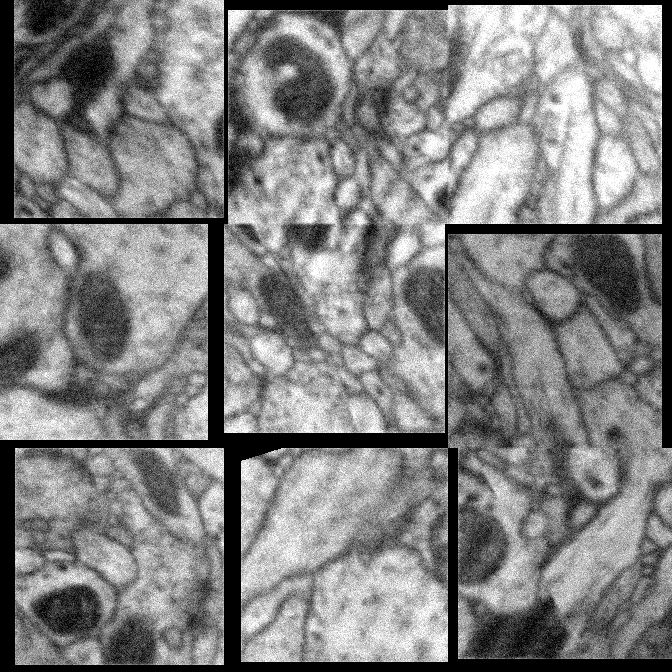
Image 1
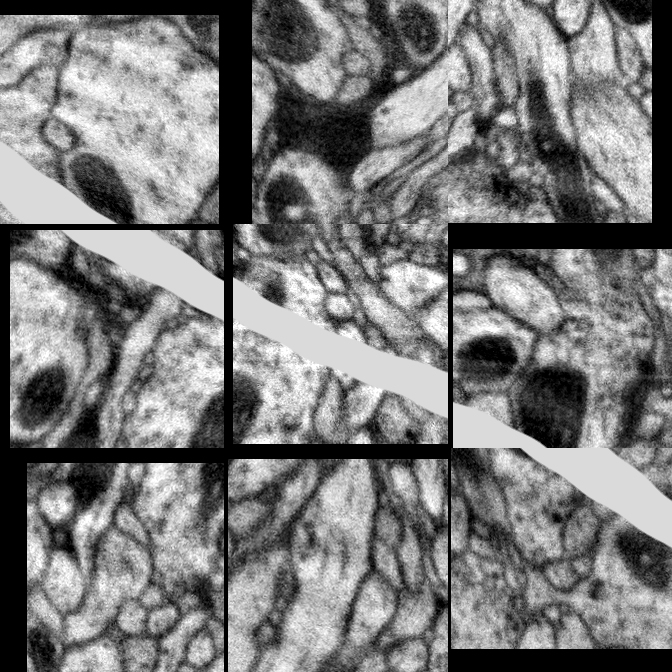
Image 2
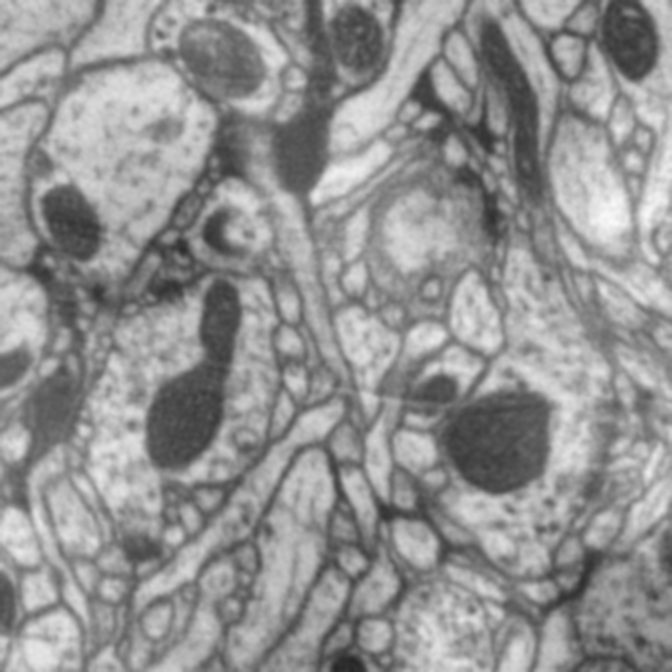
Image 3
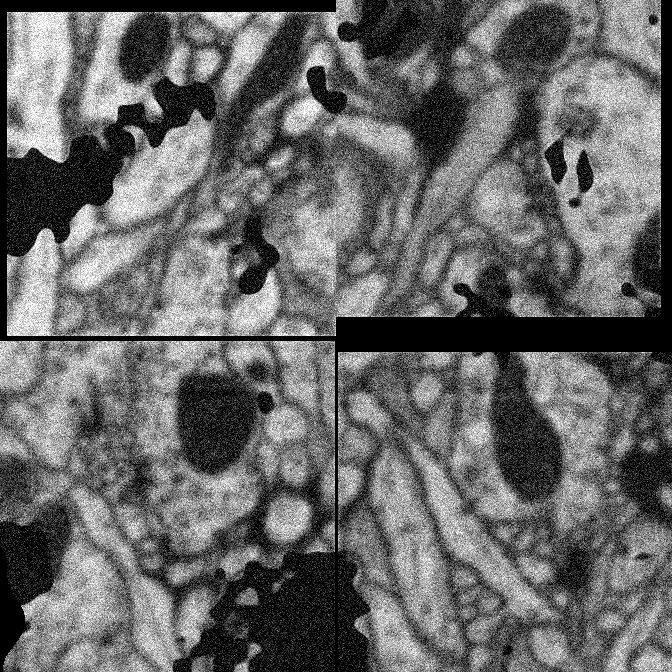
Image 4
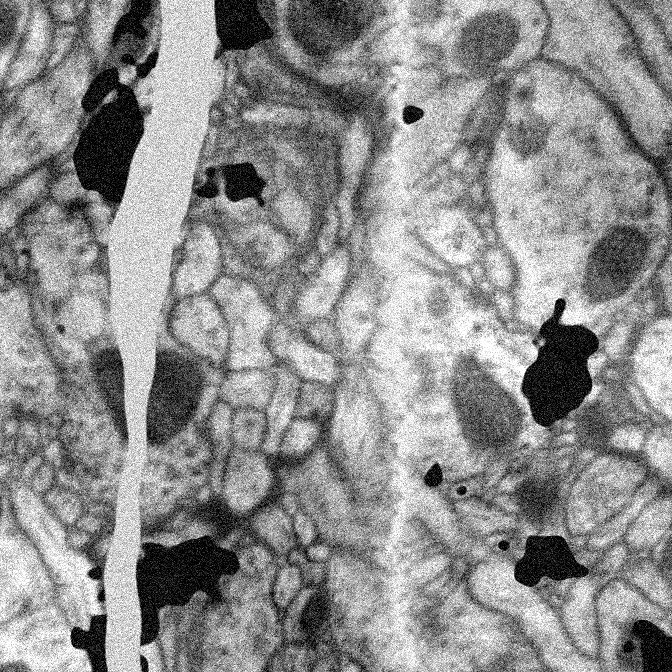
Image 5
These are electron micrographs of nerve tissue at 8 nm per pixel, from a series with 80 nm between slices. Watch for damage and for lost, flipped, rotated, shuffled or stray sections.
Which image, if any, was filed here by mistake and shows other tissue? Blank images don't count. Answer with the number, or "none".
none

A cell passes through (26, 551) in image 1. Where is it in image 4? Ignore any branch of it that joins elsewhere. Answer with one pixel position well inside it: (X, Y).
(347, 308)

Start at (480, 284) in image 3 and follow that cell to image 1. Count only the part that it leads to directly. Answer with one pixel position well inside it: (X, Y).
(98, 551)

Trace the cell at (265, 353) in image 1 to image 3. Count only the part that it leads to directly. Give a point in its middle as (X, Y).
(415, 539)

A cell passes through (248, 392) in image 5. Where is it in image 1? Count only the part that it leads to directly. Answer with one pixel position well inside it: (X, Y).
(88, 656)

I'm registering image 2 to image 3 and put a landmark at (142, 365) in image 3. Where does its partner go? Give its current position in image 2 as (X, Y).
(184, 378)

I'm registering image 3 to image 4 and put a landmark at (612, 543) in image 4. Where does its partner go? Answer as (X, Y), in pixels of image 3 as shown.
(92, 496)

